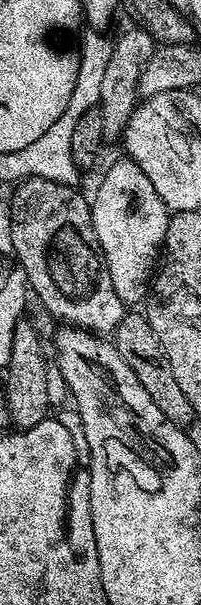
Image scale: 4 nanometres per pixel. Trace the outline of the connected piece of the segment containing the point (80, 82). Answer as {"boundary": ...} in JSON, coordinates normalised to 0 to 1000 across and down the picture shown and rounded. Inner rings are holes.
{"boundary":[[[428,51],[428,60],[403,66],[393,91],[383,96],[383,121],[373,122],[373,149],[353,149],[353,169],[333,169],[333,182],[294,188],[294,202],[234,215],[214,243],[224,243],[224,284],[219,296],[264,298],[279,304],[343,304],[393,281],[353,261],[353,221],[373,215],[373,202],[393,202],[393,193],[433,182],[488,177],[498,169],[493,149],[507,140],[507,127],[527,119],[532,102],[547,101],[567,68],[532,63],[522,53]]]}

